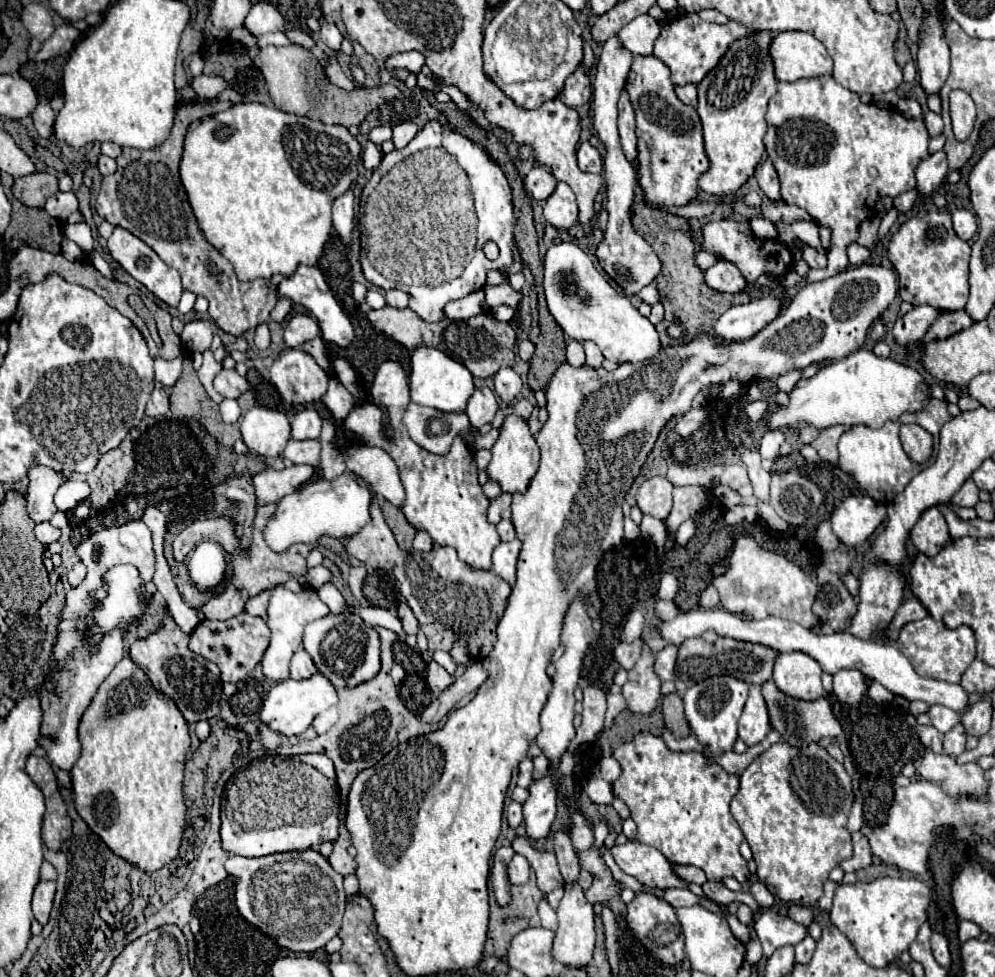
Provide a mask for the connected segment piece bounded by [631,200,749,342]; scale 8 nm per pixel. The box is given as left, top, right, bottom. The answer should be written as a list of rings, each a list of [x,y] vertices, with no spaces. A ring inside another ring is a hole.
[[[637,200],[631,206],[631,220],[633,220],[637,234],[641,234],[649,242],[649,246],[655,250],[655,254],[661,260],[661,272],[657,274],[657,290],[659,290],[659,296],[661,296],[661,302],[663,302],[665,314],[667,314],[665,322],[661,322],[661,326],[659,326],[661,332],[663,332],[663,328],[667,328],[671,318],[677,316],[679,320],[685,320],[687,342],[689,342],[695,334],[711,332],[717,318],[725,310],[729,310],[735,304],[749,302],[747,292],[723,294],[705,284],[703,270],[695,264],[695,244],[689,236],[689,222],[685,218],[667,216],[663,210],[653,210],[643,200]]]

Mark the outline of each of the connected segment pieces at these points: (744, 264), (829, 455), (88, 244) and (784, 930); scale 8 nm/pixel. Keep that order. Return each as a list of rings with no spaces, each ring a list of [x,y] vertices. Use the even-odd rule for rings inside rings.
[[[735,220],[709,222],[703,228],[703,250],[715,252],[723,260],[733,262],[743,272],[749,286],[753,286],[753,288],[759,288],[757,278],[761,276],[761,272],[767,272],[767,274],[781,280],[789,272],[789,268],[793,264],[791,252],[789,252],[789,248],[785,244],[781,244],[777,240],[759,240],[759,238],[755,238],[751,234],[751,228],[749,228],[747,222],[735,222]]]
[[[833,426],[833,428],[825,428],[821,430],[819,438],[811,442],[811,446],[819,452],[821,460],[823,462],[829,462],[829,464],[837,464],[839,460],[839,454],[837,454],[837,442],[841,438],[843,432],[847,432],[849,428],[847,426]]]
[[[79,222],[79,224],[71,224],[65,228],[65,236],[69,240],[73,240],[79,248],[83,250],[89,250],[93,248],[93,236],[91,236],[91,230],[85,222]]]
[[[769,910],[755,914],[753,930],[763,944],[763,958],[769,958],[781,946],[797,946],[809,934],[807,926]]]

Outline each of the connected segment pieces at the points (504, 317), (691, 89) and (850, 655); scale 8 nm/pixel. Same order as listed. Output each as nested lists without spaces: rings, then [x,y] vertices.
[[[495,306],[493,310],[491,310],[491,314],[499,320],[499,322],[511,322],[513,320],[513,316],[515,316],[515,306]]]
[[[685,84],[685,86],[677,86],[675,88],[677,96],[681,102],[689,104],[689,106],[695,106],[697,104],[697,86],[695,84]]]
[[[723,608],[677,614],[673,620],[667,620],[667,622],[661,622],[655,626],[655,634],[675,646],[681,646],[687,638],[699,638],[707,630],[713,630],[719,636],[727,636],[733,640],[763,644],[763,646],[769,646],[777,652],[795,652],[795,650],[805,652],[813,660],[817,660],[821,664],[821,668],[829,674],[835,674],[841,668],[861,668],[861,672],[865,672],[871,680],[877,680],[879,684],[883,684],[889,692],[903,696],[907,700],[923,700],[927,706],[941,704],[941,706],[951,708],[957,714],[961,714],[963,710],[969,708],[969,692],[965,692],[961,684],[949,684],[949,682],[929,680],[929,678],[919,676],[913,670],[913,666],[909,664],[909,660],[899,652],[899,648],[893,642],[887,642],[887,644],[885,642],[867,642],[867,640],[859,640],[847,632],[823,636],[823,634],[813,634],[809,628],[803,628],[801,624],[795,624],[789,620],[781,620],[781,618],[747,620],[739,614],[731,614]]]

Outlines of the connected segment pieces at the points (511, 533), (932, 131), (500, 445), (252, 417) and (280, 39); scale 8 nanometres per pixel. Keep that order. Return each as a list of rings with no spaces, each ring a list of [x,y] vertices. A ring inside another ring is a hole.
[[[501,520],[497,524],[497,532],[499,532],[499,536],[501,536],[503,542],[509,542],[509,540],[515,538],[515,528],[513,528],[513,522],[511,520]]]
[[[929,112],[929,114],[925,116],[925,126],[927,126],[929,136],[939,136],[939,134],[943,132],[943,120],[941,120],[941,116],[935,114],[935,112]]]
[[[509,416],[505,420],[505,424],[501,426],[501,436],[491,448],[491,454],[493,458],[487,466],[489,480],[495,480],[501,486],[501,490],[507,494],[517,494],[517,492],[523,494],[529,488],[529,482],[535,476],[539,466],[539,446],[535,444],[535,438],[529,432],[529,426],[525,424],[523,418]]]
[[[257,406],[243,416],[241,436],[251,452],[263,458],[275,458],[285,450],[291,426],[283,412]]]
[[[281,32],[265,34],[265,36],[259,36],[257,38],[257,48],[263,48],[263,46],[289,46],[289,40]]]

